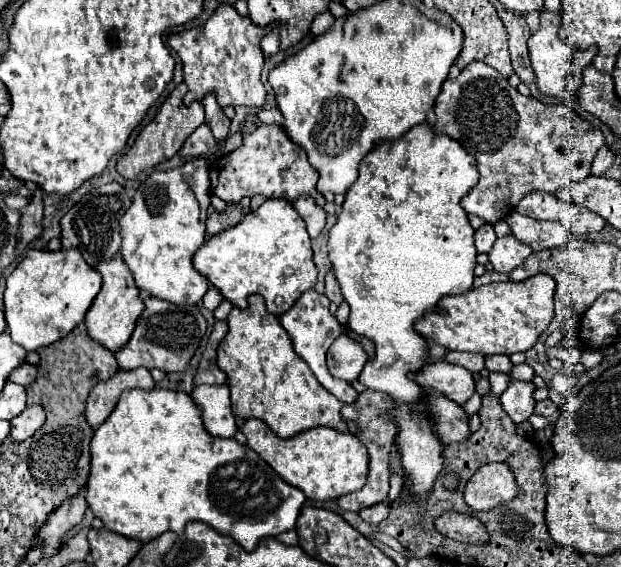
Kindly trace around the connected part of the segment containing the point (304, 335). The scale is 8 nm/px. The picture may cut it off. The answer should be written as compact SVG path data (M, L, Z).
M307 290L301 294L301 298L291 306L291 310L287 310L283 316L281 316L281 324L283 328L287 330L287 334L291 336L291 342L293 342L293 348L295 352L307 362L307 366L311 368L311 372L315 374L315 378L319 380L319 384L329 390L331 394L335 394L343 404L353 404L357 400L357 392L355 388L345 382L345 380L339 380L339 378L333 378L327 370L327 364L325 364L325 358L327 358L327 350L331 348L333 340L337 336L341 336L345 332L345 328L337 322L337 318L331 314L329 310L329 300L315 292L315 290Z

